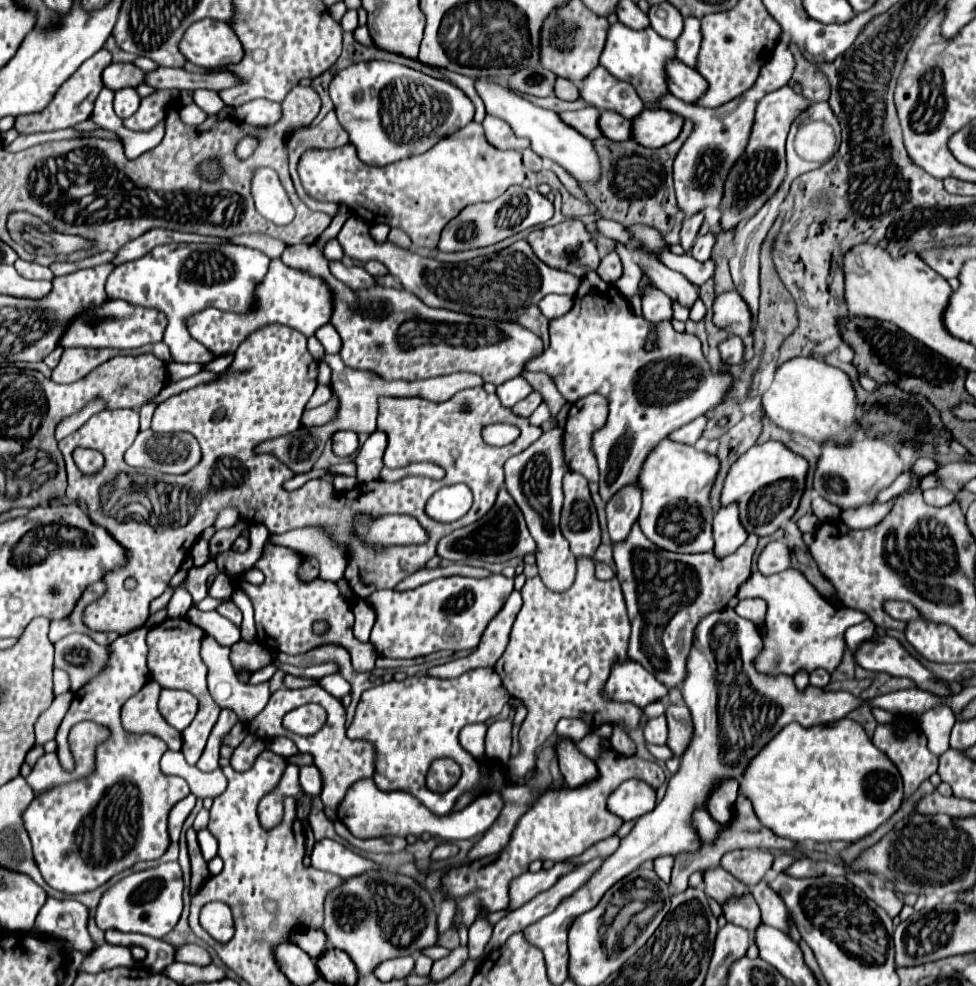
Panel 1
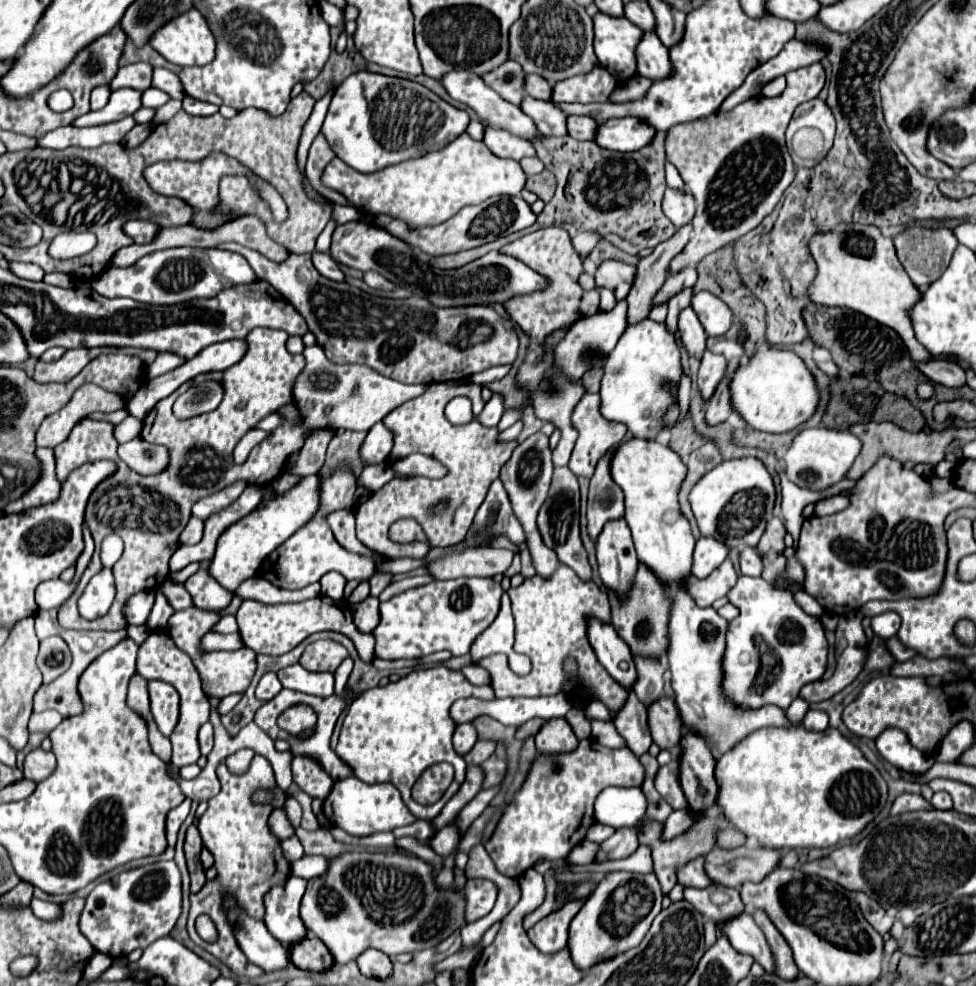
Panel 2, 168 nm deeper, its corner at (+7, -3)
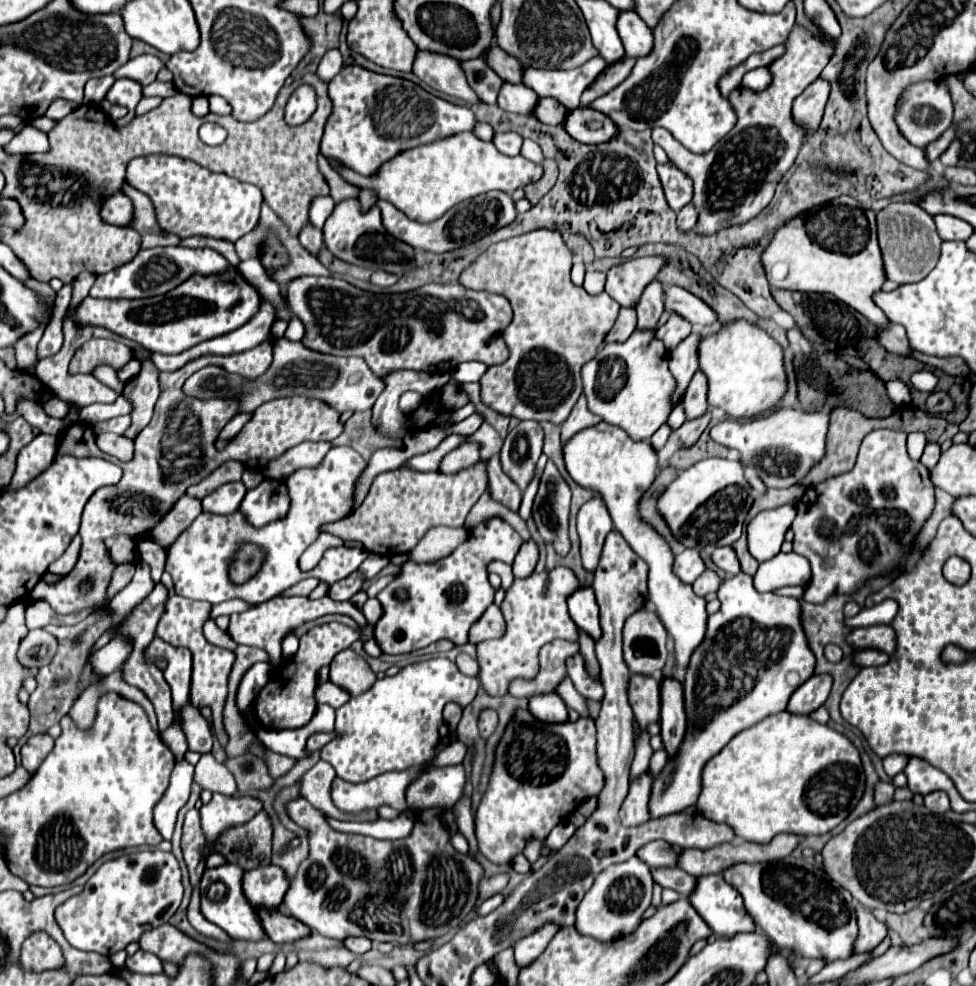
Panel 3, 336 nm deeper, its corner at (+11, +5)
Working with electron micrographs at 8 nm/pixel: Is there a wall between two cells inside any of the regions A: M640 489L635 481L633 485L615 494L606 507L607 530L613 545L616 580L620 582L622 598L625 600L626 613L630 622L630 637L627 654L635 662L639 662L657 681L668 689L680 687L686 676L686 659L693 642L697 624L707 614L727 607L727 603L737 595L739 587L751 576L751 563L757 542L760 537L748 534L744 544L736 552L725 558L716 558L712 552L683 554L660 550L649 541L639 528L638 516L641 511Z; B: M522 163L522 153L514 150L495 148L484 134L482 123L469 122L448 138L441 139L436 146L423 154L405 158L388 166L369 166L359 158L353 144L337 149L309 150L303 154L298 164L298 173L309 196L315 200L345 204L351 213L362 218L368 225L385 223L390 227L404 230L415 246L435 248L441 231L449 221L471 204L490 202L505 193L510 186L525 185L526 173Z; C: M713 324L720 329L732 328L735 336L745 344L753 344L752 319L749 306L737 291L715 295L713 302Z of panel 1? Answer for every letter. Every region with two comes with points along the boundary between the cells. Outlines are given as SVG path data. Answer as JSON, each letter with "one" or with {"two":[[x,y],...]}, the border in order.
{"A":{"two":[[636,523],[630,529],[627,537],[619,544],[613,546]]},"B":"one","C":"one"}

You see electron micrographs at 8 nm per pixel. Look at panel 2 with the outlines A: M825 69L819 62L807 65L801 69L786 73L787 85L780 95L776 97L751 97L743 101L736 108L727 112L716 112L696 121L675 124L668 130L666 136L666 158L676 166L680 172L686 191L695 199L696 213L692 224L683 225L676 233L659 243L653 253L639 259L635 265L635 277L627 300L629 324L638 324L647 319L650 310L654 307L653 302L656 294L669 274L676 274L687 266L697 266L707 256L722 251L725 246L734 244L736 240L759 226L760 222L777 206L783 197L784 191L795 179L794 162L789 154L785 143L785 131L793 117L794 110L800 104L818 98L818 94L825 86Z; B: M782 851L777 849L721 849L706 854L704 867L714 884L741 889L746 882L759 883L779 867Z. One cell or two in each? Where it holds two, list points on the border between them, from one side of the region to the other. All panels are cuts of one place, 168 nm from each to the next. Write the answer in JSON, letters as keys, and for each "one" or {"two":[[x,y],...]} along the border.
{"A":{"two":[[691,224],[692,231],[688,240],[669,262],[667,267],[669,273]]},"B":"one"}

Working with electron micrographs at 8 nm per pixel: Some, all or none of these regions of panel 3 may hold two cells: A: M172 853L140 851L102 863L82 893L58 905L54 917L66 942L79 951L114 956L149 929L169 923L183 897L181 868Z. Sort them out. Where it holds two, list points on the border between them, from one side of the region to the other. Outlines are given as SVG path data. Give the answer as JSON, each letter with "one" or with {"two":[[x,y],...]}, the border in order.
{"A":"one"}

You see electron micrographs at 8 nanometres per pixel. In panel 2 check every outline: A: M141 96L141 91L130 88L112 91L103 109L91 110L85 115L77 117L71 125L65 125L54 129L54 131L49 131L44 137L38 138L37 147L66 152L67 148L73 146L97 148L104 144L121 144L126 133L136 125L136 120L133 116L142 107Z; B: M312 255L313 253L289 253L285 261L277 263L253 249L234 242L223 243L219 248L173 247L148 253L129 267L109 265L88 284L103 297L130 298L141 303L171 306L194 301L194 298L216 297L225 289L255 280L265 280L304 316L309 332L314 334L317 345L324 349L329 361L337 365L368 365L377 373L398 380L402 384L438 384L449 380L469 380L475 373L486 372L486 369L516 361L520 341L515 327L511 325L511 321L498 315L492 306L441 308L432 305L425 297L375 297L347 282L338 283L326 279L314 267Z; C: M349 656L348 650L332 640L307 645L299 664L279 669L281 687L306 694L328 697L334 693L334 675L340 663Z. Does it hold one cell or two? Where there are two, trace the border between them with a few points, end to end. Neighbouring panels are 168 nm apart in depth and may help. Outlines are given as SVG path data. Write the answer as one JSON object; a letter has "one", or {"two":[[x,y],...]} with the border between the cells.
{"A":{"two":[[133,115],[129,114],[119,120],[103,124],[71,125]]},"B":{"two":[[218,248],[239,252],[245,258],[257,279]]},"C":{"two":[[299,664],[310,670],[328,670],[332,672]]}}

